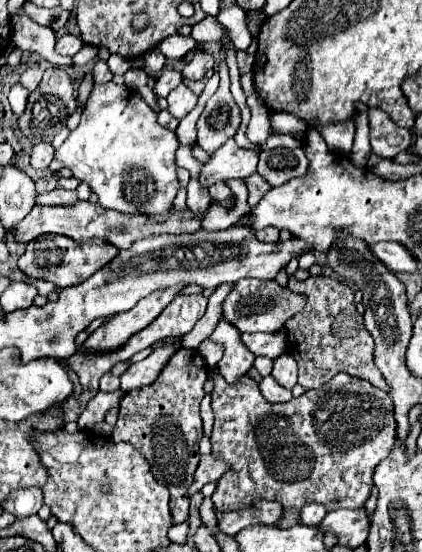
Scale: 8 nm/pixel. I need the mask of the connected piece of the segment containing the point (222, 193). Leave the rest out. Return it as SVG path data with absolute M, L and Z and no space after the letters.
M218 181L208 188L209 194L214 202L233 197L231 190L224 181Z

